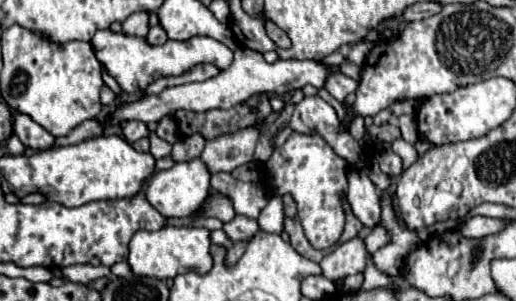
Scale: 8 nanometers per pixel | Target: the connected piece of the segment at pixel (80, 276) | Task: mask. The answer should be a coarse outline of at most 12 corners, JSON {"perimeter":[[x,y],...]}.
{"perimeter":[[75,264],[61,268],[69,282],[87,284],[111,274],[107,266]]}

